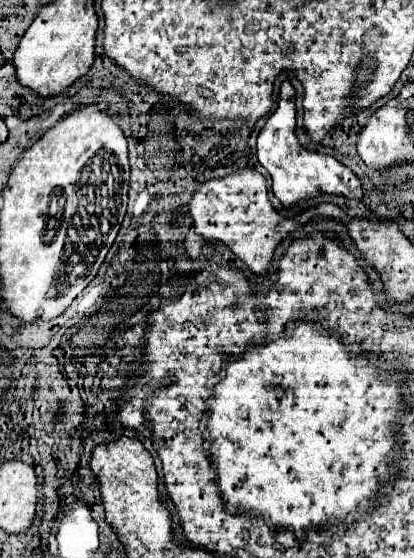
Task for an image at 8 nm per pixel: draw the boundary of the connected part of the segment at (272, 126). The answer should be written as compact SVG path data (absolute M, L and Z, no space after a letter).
M289 81L281 85L277 109L267 119L265 127L257 137L257 159L269 171L273 179L273 193L281 201L285 209L299 205L301 201L309 201L319 195L343 195L347 199L361 199L363 189L357 175L341 165L337 159L329 155L319 155L317 151L307 151L299 145L295 135L295 89Z

